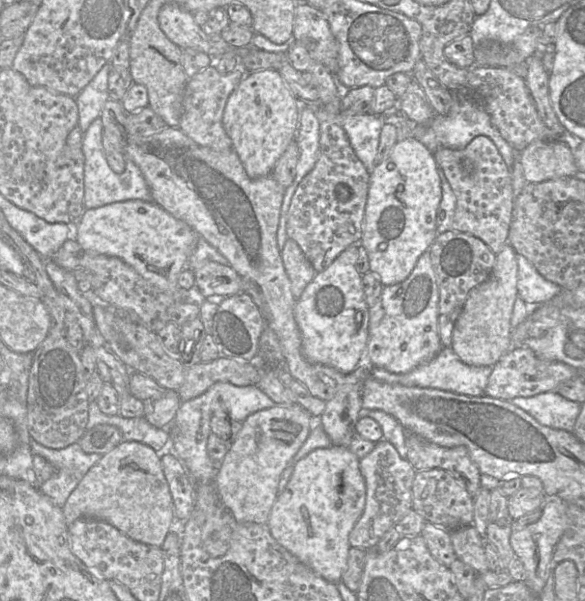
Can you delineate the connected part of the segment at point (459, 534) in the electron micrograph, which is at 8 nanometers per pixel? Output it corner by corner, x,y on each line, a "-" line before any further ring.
471,524
450,531
452,546
460,562
473,568
478,574
489,570
485,555
485,539

